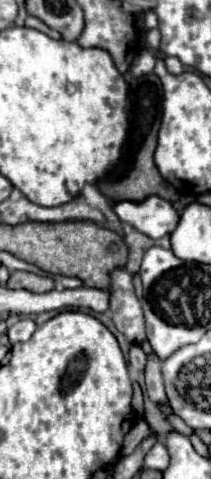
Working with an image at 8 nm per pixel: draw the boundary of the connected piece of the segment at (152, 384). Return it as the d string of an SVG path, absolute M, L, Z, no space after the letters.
M155 352L147 356L147 366L145 366L145 382L147 382L147 392L149 398L157 404L165 400L165 388L163 388L163 376L161 376L161 360Z

